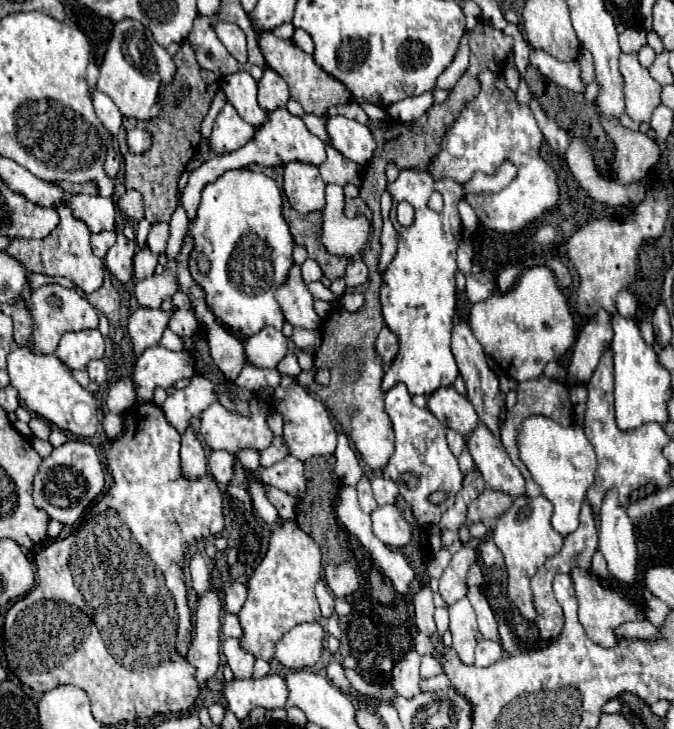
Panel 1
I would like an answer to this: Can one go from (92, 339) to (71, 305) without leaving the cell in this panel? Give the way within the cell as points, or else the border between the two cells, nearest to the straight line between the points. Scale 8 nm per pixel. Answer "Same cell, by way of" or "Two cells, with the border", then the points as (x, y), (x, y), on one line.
Two cells, with the border (55, 354), (64, 334), (80, 332), (80, 330), (98, 329)

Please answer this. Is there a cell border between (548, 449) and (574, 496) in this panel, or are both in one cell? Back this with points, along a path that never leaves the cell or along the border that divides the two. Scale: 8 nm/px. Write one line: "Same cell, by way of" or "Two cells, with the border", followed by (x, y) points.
Same cell, by way of (550, 480)

